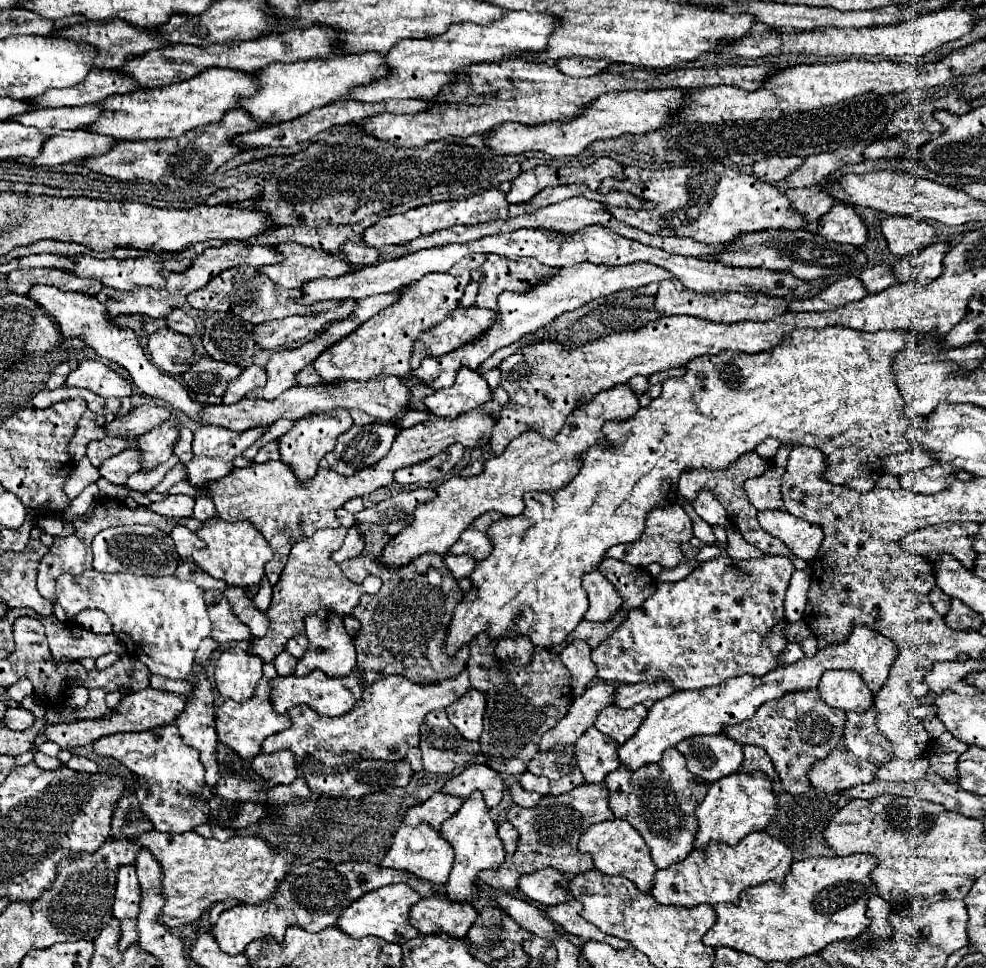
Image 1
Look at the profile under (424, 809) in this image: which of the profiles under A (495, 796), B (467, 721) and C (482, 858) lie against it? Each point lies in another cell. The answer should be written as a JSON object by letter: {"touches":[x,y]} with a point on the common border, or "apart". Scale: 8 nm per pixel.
{"A":{"touches":[451,795]},"B":"apart","C":{"touches":[452,814]}}

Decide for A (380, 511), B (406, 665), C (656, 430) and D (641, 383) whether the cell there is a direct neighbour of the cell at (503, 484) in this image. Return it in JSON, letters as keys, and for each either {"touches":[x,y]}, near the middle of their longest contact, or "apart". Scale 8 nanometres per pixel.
{"A":{"touches":[415,511]},"B":{"touches":[408,562]},"C":{"touches":[578,468]},"D":{"touches":[634,394]}}

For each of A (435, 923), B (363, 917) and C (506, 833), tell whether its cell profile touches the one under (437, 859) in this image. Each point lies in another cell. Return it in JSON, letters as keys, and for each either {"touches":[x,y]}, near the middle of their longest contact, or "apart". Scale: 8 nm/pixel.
{"A":{"touches":[427,897]},"B":{"touches":[413,889]},"C":"apart"}

